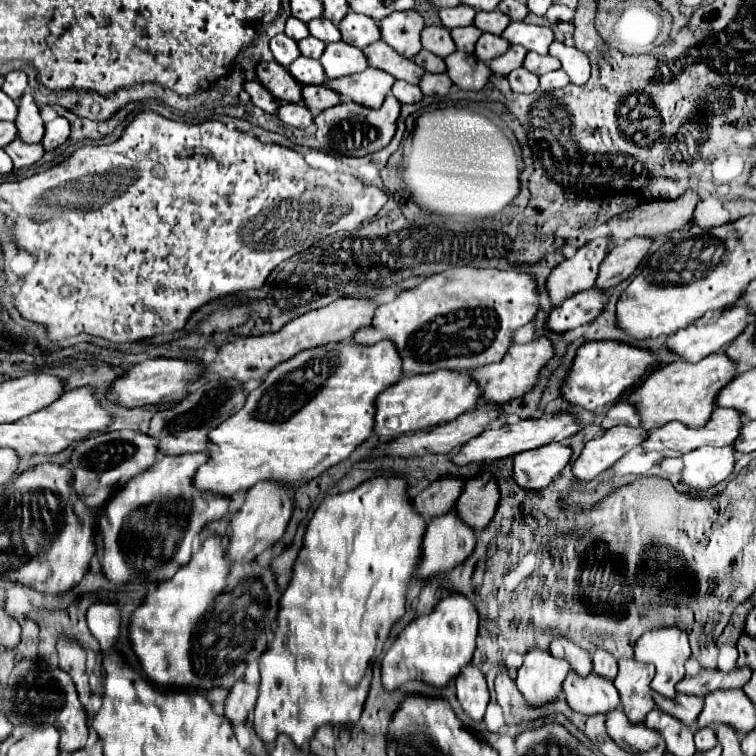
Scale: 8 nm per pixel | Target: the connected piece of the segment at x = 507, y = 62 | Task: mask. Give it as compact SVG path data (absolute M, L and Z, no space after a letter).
M510 45L510 49L508 49L504 55L492 59L492 61L488 63L488 67L490 67L490 71L492 71L494 75L504 75L504 77L506 77L510 71L522 67L522 61L524 61L526 53L528 53L528 51L526 51L524 47L520 47L520 45Z

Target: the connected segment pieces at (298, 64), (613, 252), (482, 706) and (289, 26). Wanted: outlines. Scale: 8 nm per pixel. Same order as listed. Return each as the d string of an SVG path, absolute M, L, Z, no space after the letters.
M298 57L290 67L288 73L300 83L300 85L320 85L324 83L324 69L320 61L308 59L308 57Z
M632 237L632 241L612 245L608 257L604 257L604 263L600 265L596 287L608 291L620 285L624 279L628 279L634 273L634 269L640 265L644 255L648 253L650 245L652 239L646 237Z
M472 663L466 665L460 675L456 677L456 697L462 705L462 709L474 719L480 721L486 713L488 707L488 687L486 687L486 679L480 673L478 667L474 667Z
M288 17L284 33L286 33L288 37L292 37L294 41L300 41L300 39L304 39L304 37L308 37L308 35L310 35L310 33L308 33L306 23L302 23L300 19L294 19L294 17Z

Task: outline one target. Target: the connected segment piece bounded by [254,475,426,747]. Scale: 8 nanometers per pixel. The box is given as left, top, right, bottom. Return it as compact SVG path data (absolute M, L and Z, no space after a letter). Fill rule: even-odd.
M378 475L366 483L362 483L360 487L348 491L348 493L340 493L340 495L328 495L320 507L316 509L314 517L310 519L308 527L306 527L306 535L304 535L304 543L302 549L294 561L292 567L292 579L288 589L282 593L278 605L278 627L276 627L276 635L272 639L272 643L268 645L268 649L262 653L262 657L258 659L258 667L260 667L260 691L258 691L258 701L256 701L256 709L254 709L254 729L258 733L258 737L264 743L274 743L278 733L286 733L296 747L302 747L304 743L308 743L314 737L314 731L320 725L326 723L348 723L348 721L358 721L360 713L362 713L362 705L366 701L368 689L370 689L370 679L372 679L372 659L374 659L374 651L376 651L376 643L378 643L378 629L382 625L382 621L390 621L390 625L396 623L396 619L400 619L404 615L404 603L406 603L406 587L408 581L412 579L416 565L420 561L420 547L422 547L422 535L426 531L426 521L424 517L414 509L412 501L408 499L406 493L408 485L400 475L392 475L392 477L384 477Z

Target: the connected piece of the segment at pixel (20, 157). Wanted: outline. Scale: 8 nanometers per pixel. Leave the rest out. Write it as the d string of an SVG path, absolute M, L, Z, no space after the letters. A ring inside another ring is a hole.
M20 139L12 141L12 145L6 145L4 151L10 155L10 159L12 159L12 163L14 163L16 169L30 167L32 163L36 163L44 155L44 149L42 149L40 143L28 145L28 143L20 141Z

